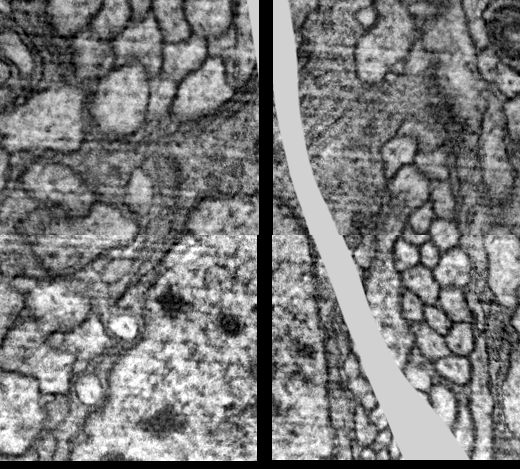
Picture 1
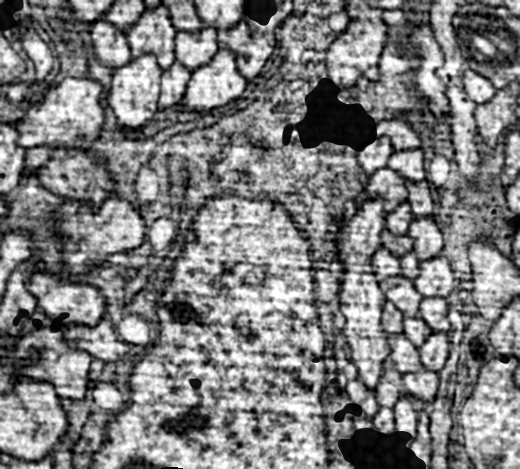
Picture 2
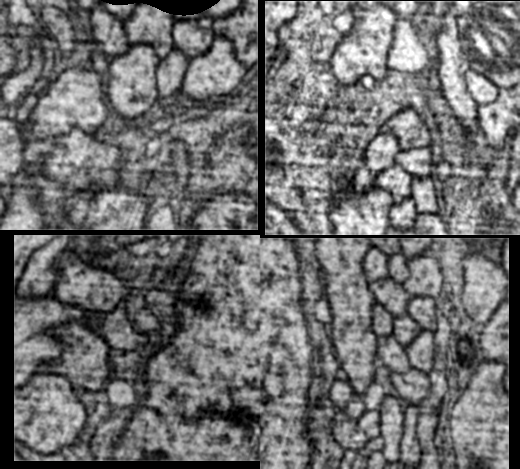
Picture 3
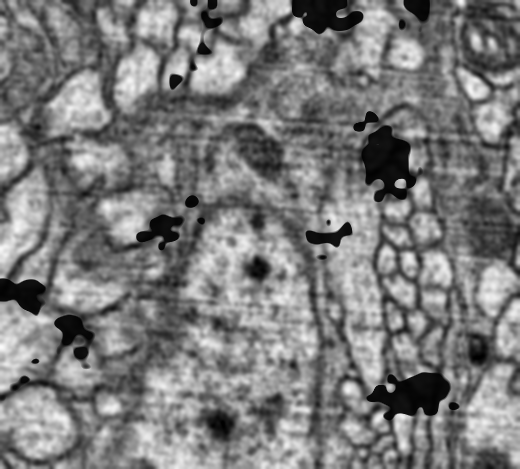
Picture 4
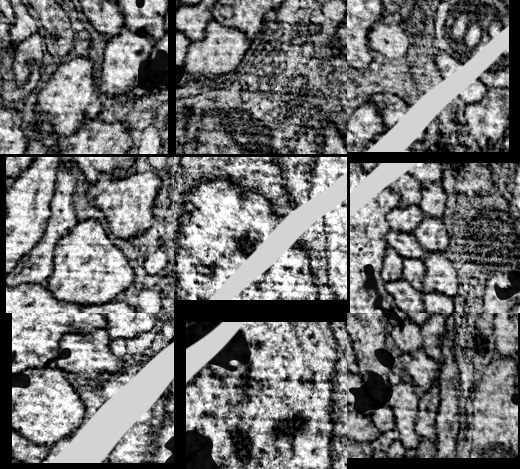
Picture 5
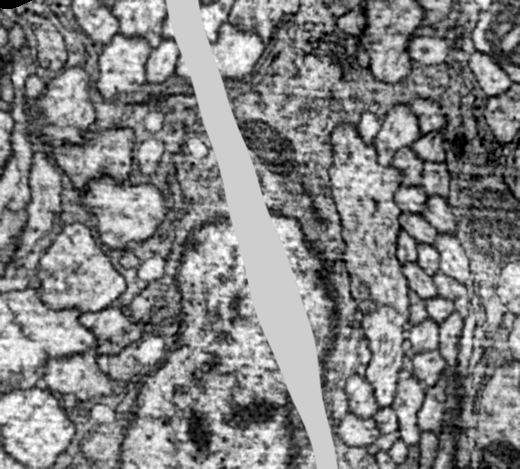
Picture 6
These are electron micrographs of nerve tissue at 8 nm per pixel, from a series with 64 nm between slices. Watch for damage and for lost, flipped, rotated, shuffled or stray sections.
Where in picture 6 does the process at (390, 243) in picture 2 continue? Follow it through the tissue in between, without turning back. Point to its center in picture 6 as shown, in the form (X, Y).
(416, 225)

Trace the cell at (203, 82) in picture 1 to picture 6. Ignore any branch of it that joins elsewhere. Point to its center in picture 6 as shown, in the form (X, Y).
(234, 56)

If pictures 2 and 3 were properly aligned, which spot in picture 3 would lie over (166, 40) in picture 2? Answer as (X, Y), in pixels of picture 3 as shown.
(163, 35)

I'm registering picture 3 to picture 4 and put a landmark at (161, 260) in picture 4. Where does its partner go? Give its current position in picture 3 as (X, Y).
(174, 252)

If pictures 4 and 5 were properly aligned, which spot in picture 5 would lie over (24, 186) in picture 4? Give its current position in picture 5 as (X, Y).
(27, 184)

